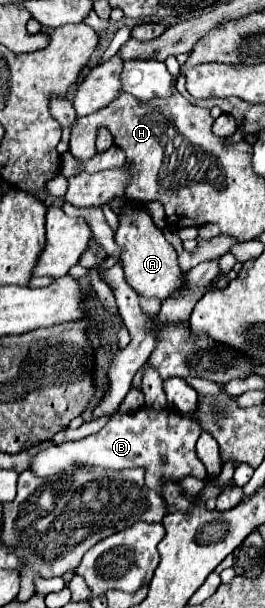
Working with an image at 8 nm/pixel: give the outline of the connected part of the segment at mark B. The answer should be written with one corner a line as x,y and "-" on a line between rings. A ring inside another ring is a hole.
142,407
142,409
130,411
130,413
114,413
110,417
110,421
98,433
88,435
80,441
54,445
54,447
42,451
40,455
36,455
32,461
32,471
40,477
52,477
52,475
62,475
68,469
82,469
82,467
100,467
100,469
116,469
116,471
142,467
146,471
146,487
156,491
158,495
162,495
166,483
180,485
180,481
186,477
198,477
200,481
210,483
210,477
208,477
202,461
198,461
198,457
194,453
194,445
196,445
200,433
201,427
198,425
198,421
194,421
192,417
184,417
180,413
174,413
172,409

